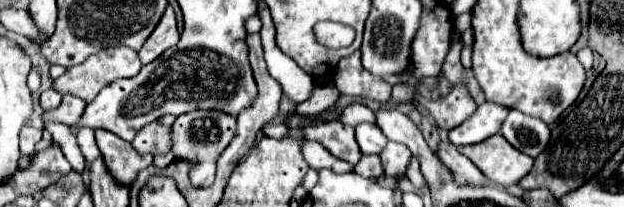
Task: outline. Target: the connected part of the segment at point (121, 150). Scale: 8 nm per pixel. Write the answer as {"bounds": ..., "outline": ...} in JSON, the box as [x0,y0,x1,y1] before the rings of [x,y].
{"bounds":[95,129,153,187],"outline":[[[95,129],[95,141],[101,149],[105,165],[109,165],[113,177],[117,177],[117,181],[121,181],[125,187],[133,185],[137,173],[153,163],[151,155],[137,155],[131,143],[123,141],[115,133],[107,133],[105,129]]]}

